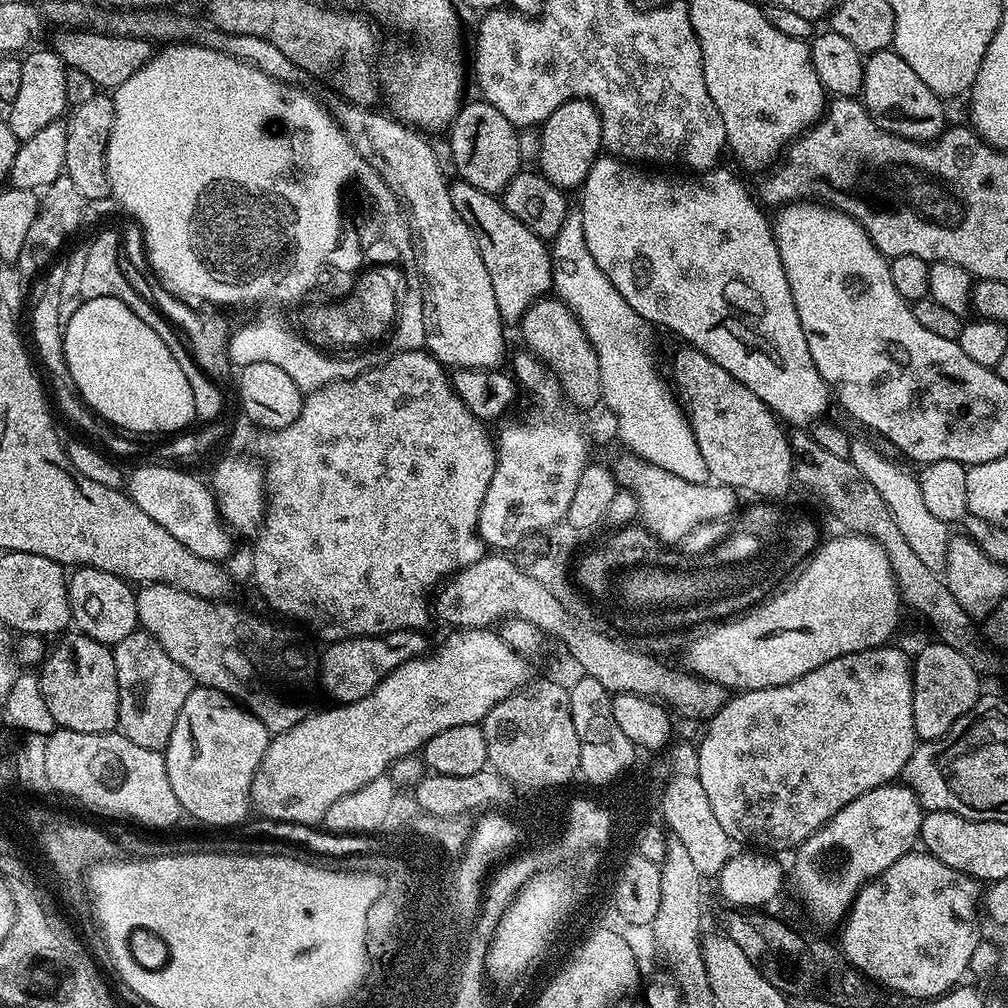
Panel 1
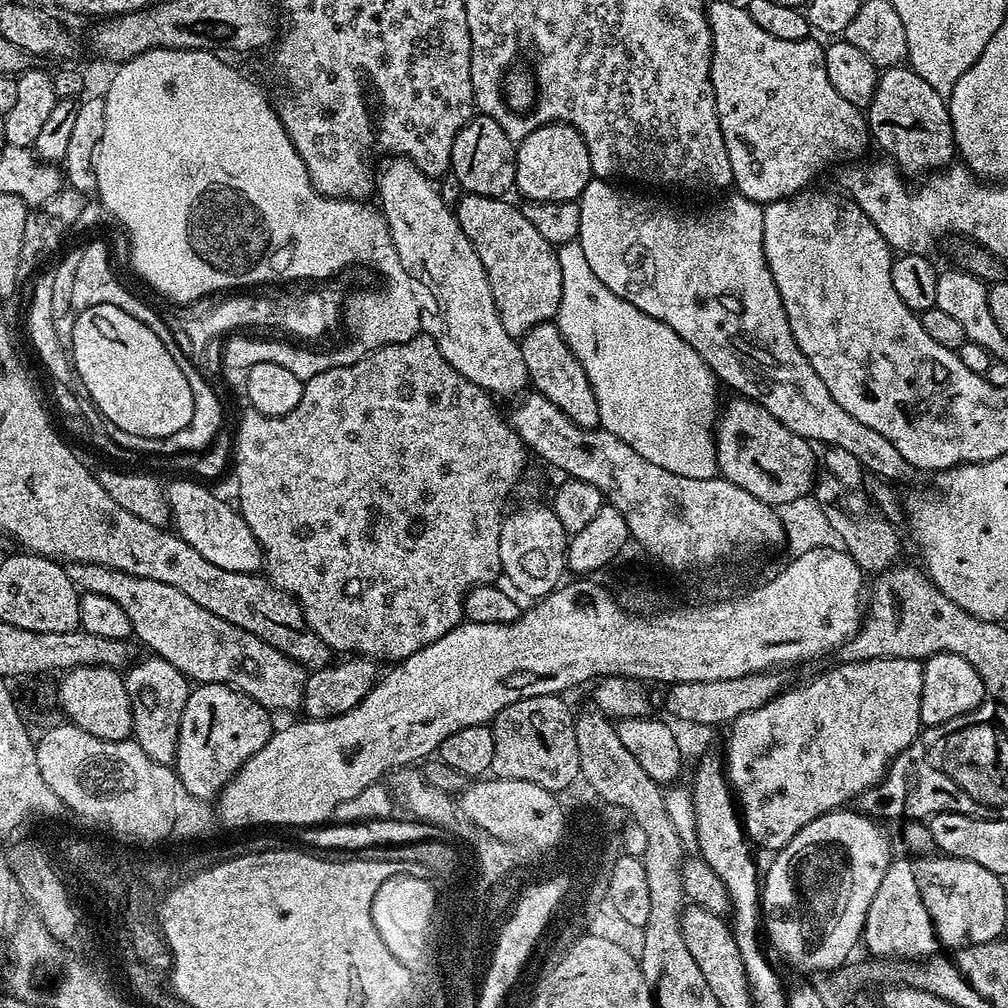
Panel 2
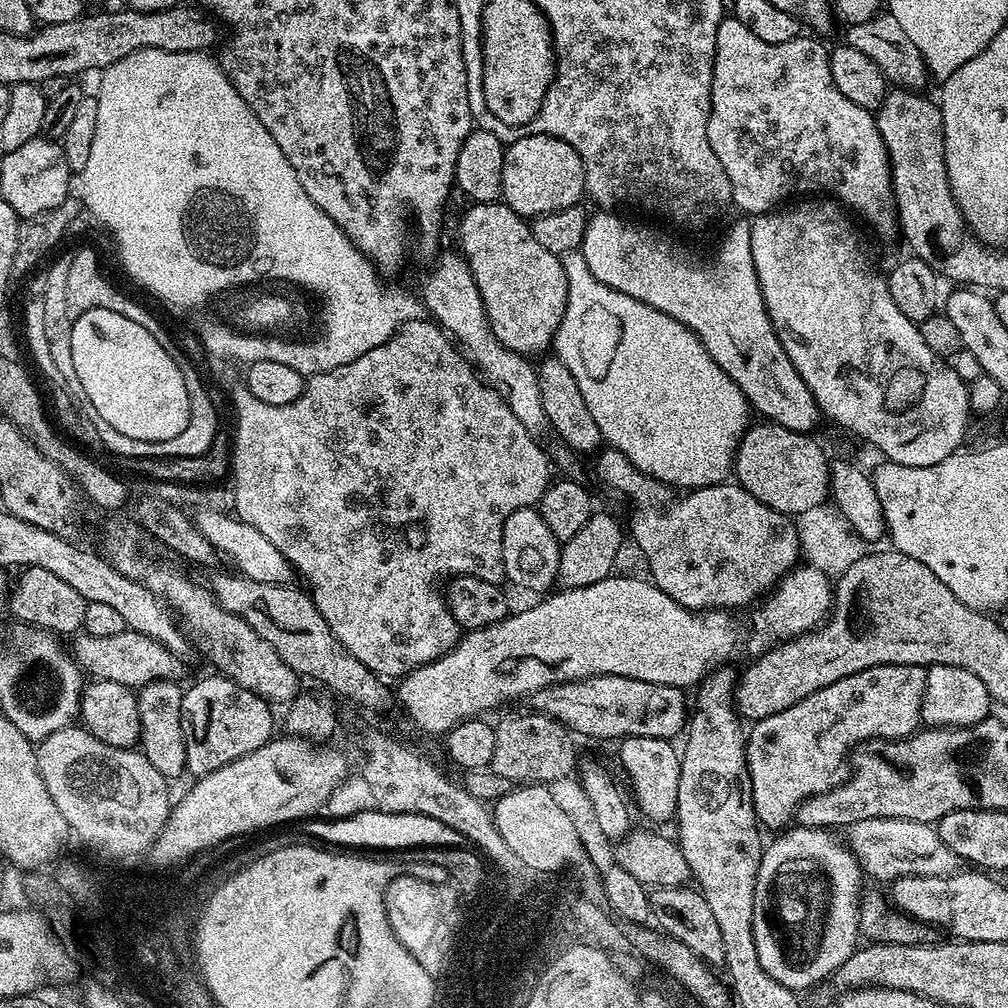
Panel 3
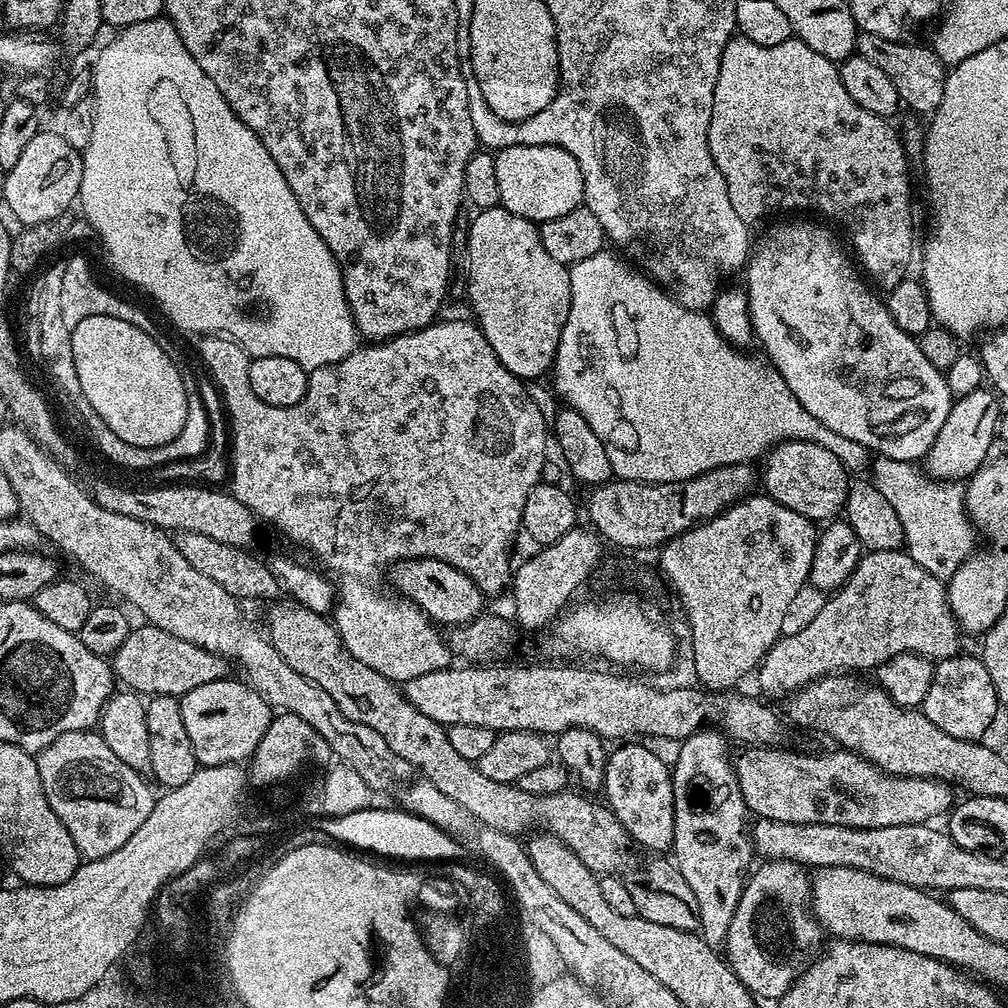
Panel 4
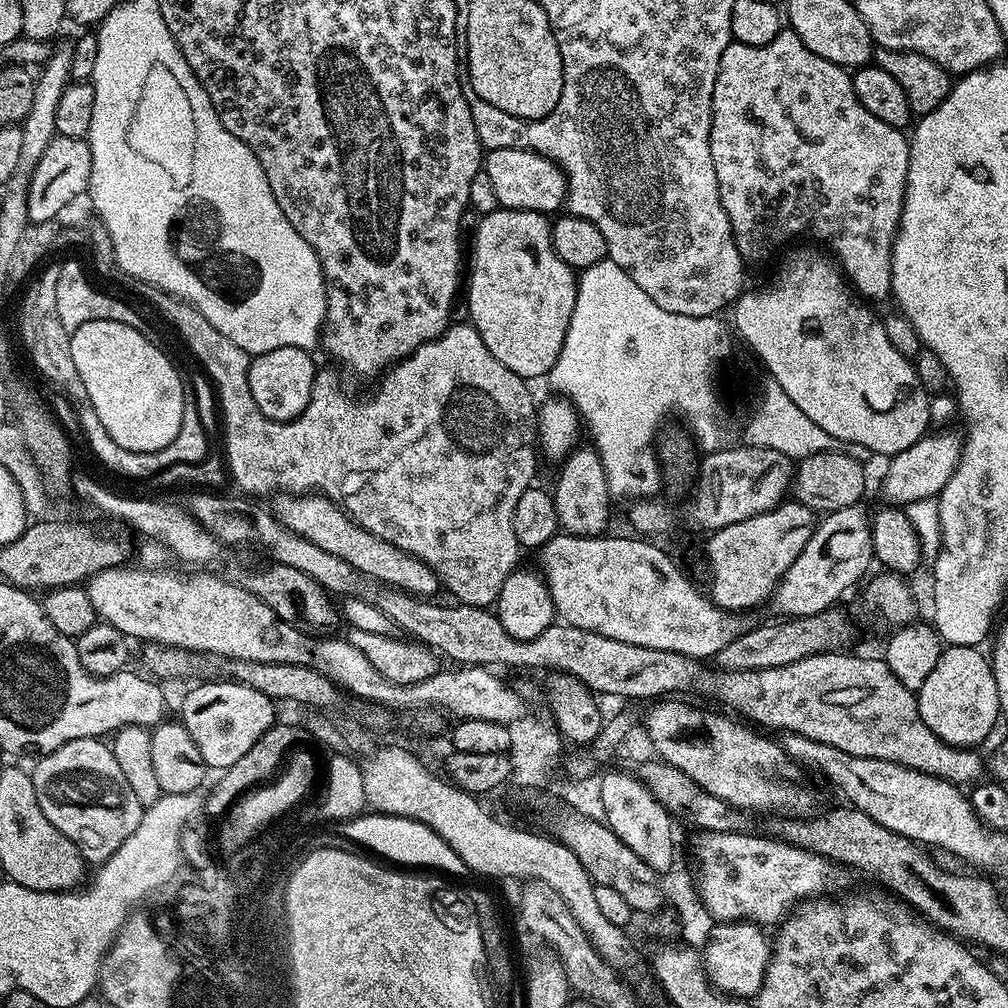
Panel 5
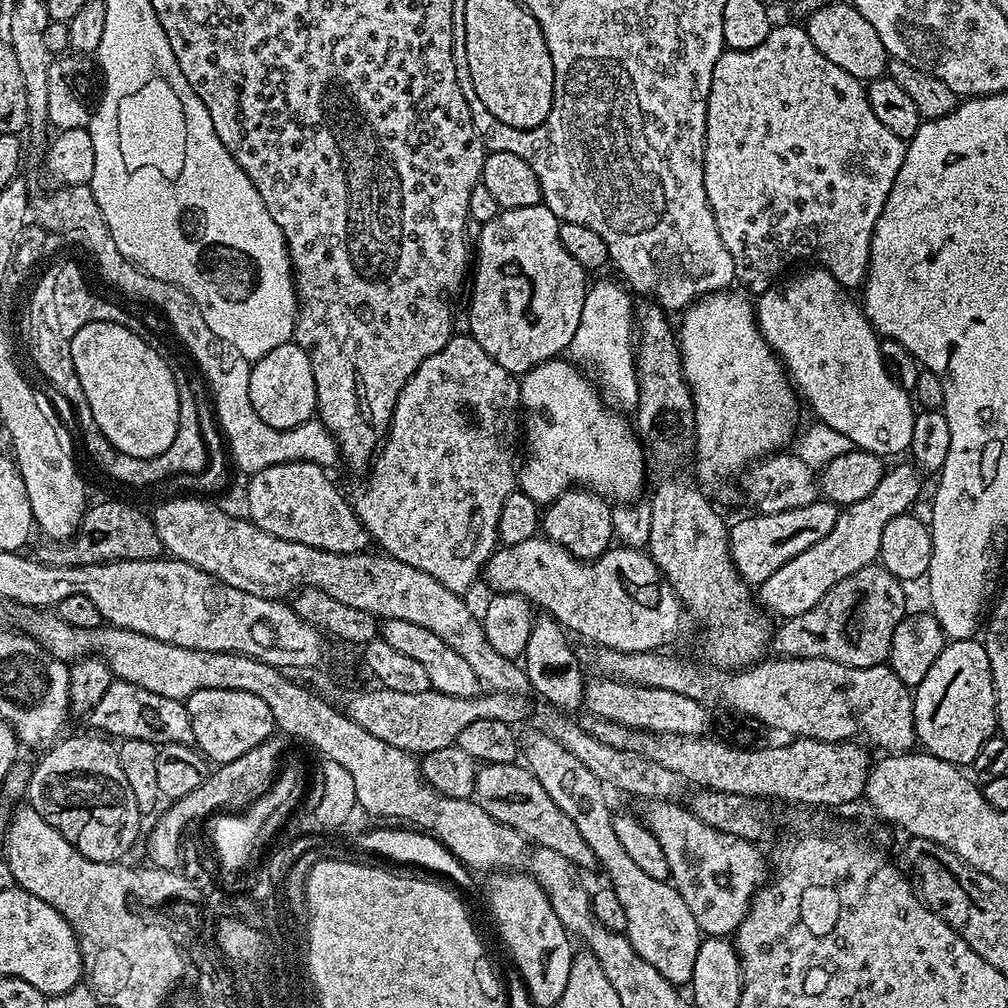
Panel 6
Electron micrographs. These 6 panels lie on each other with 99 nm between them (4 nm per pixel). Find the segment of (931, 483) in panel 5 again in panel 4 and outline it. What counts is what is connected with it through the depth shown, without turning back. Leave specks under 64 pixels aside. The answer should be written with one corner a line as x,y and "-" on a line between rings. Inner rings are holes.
984,386
953,401
950,414
924,457
925,469
932,479
960,482
972,476
987,461
1000,418
999,402
999,397

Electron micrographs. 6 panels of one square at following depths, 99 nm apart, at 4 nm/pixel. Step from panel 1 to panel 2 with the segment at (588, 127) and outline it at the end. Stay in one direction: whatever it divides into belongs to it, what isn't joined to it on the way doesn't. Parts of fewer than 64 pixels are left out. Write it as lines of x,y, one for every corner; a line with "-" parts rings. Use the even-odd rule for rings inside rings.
543,124
516,144
516,187
525,201
566,202
579,201
586,186
594,179
590,154
582,134
573,124

